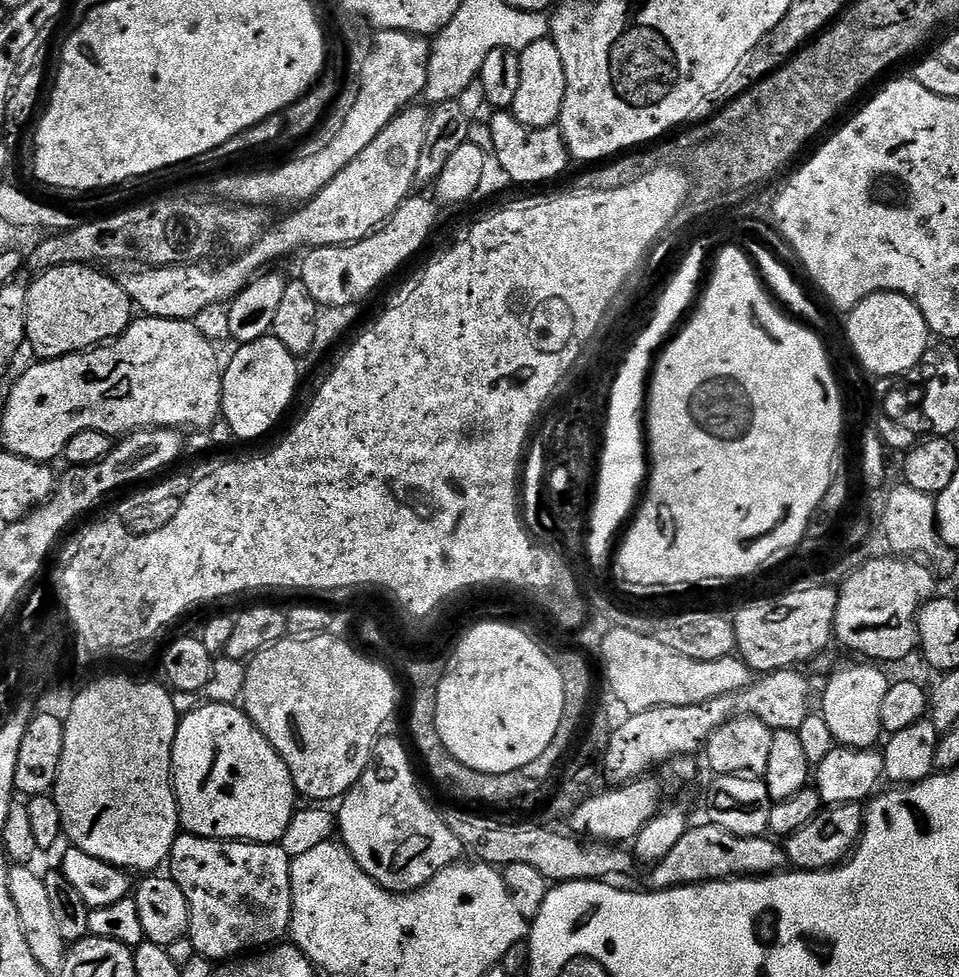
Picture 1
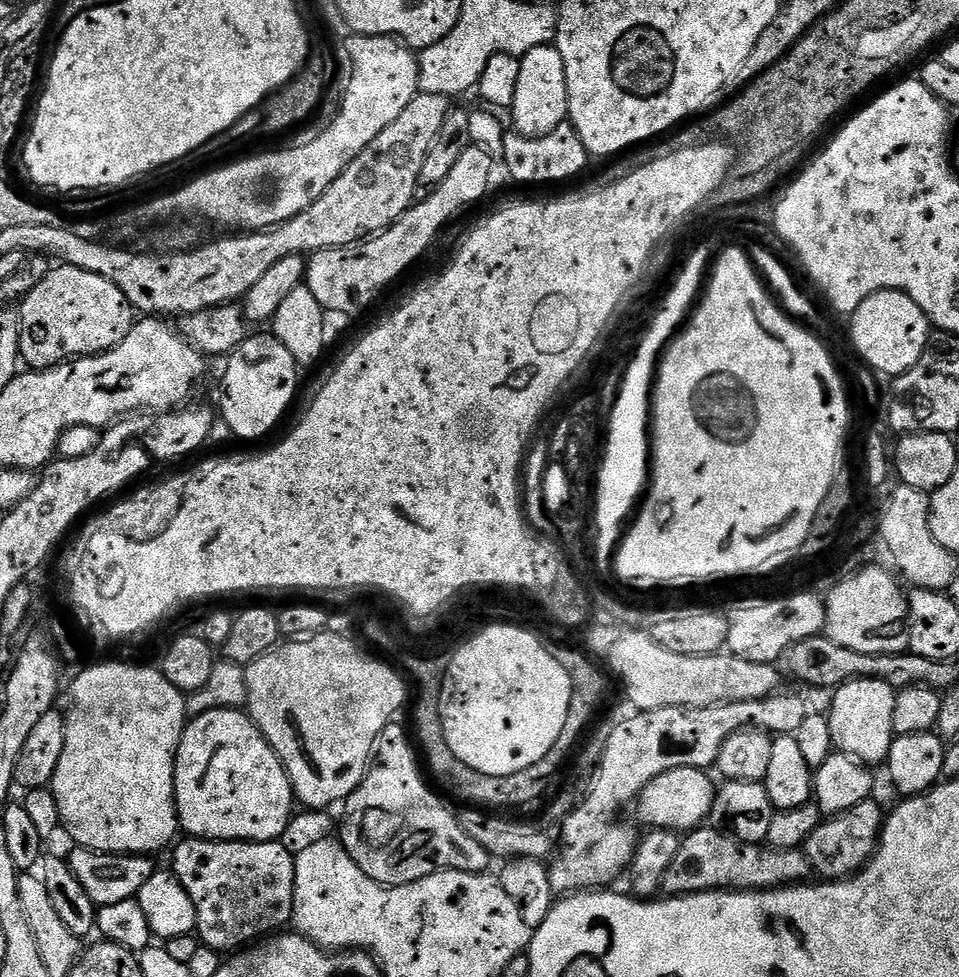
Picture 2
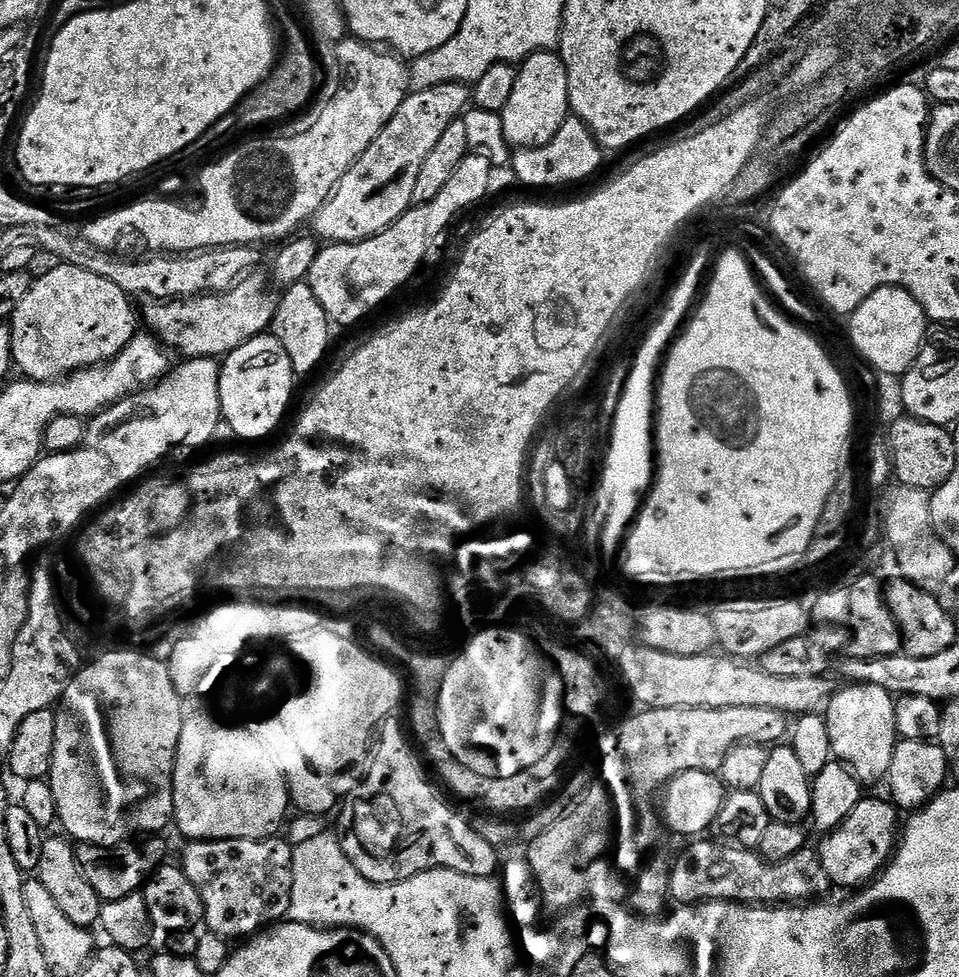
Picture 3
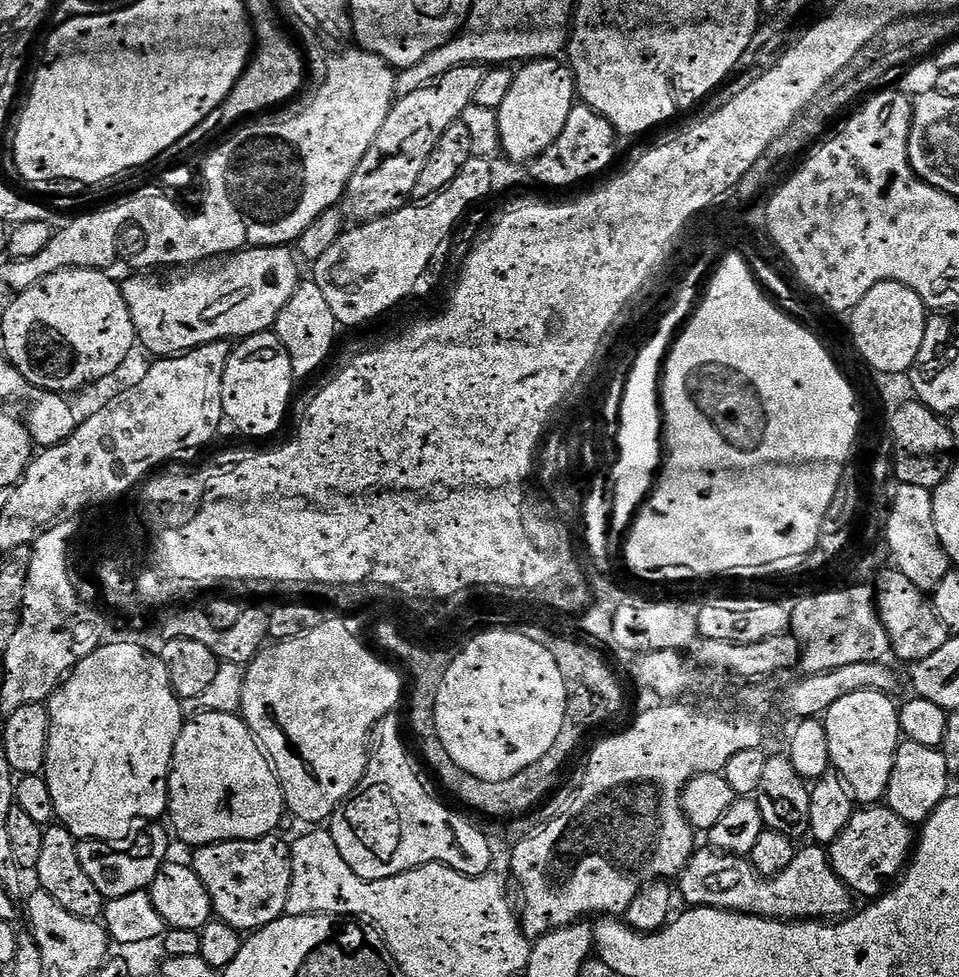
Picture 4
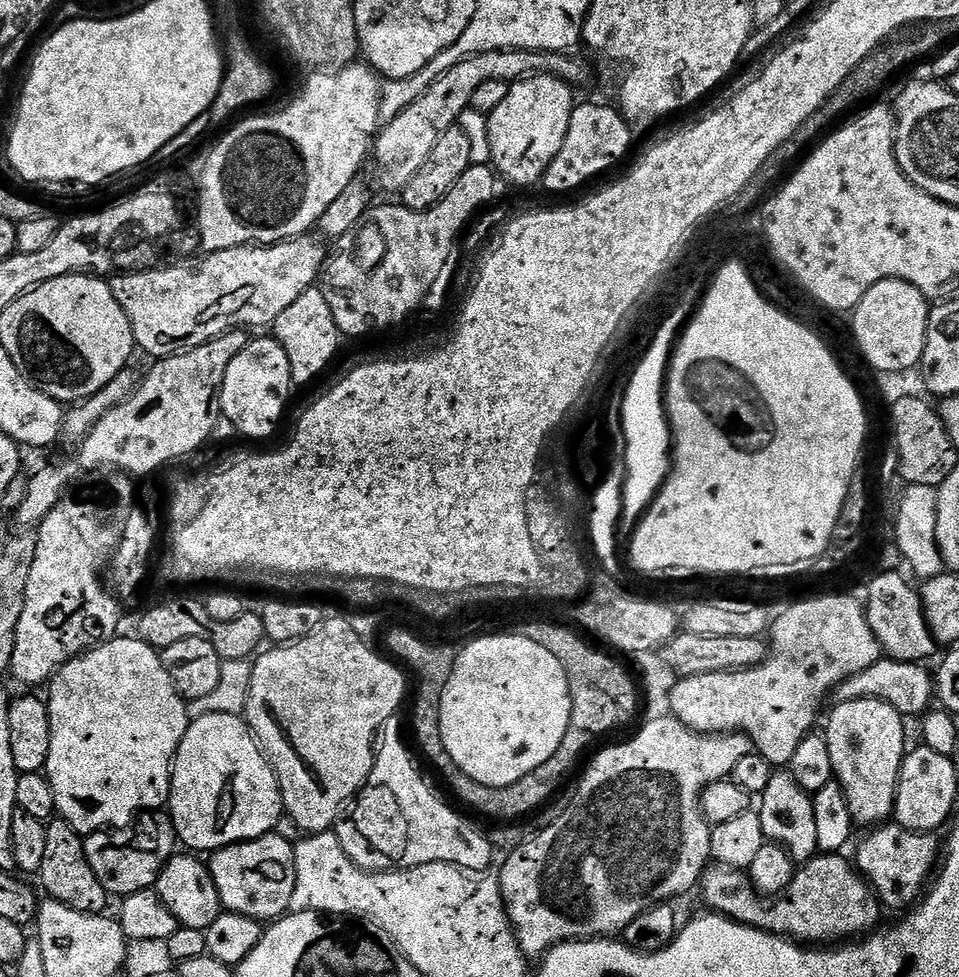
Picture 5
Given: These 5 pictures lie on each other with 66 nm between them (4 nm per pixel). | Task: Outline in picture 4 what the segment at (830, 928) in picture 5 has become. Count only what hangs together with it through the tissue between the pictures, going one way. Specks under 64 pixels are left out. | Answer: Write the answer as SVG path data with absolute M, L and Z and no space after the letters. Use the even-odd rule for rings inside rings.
M711 846L701 847L692 856L687 867L678 877L678 892L684 895L685 905L693 908L721 908L723 912L741 912L747 916L761 916L767 920L819 920L836 922L853 911L854 893L844 884L828 856L824 846L801 847L794 862L782 872L773 876L762 876L747 856L736 856L732 852L721 852Z

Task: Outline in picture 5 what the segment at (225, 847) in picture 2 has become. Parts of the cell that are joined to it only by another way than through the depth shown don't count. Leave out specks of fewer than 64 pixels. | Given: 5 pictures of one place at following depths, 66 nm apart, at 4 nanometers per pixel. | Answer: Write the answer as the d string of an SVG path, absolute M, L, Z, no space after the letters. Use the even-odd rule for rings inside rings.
M269 834L256 840L244 840L241 844L231 844L228 848L218 848L210 856L210 867L214 886L220 895L220 903L227 911L248 916L251 920L272 922L285 915L290 909L290 898L294 894L294 854L293 841L284 836Z

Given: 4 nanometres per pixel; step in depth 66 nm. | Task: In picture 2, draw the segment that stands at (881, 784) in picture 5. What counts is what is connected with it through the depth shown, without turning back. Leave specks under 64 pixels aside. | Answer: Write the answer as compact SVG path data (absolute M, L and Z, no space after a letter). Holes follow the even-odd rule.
M851 680L831 693L832 709L826 712L830 722L832 746L837 753L853 756L865 766L883 765L894 739L892 723L897 689L885 680Z

